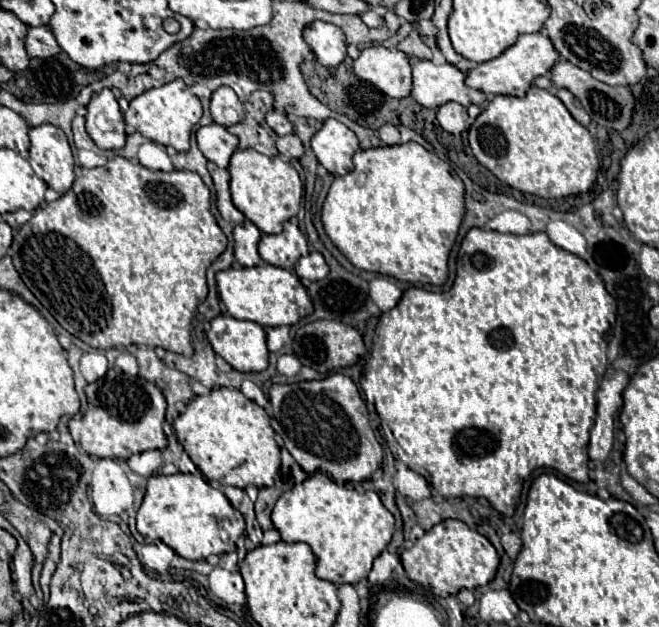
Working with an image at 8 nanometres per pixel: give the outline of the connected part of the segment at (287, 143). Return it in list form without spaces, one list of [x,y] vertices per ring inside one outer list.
[[[297,134],[281,136],[281,138],[277,140],[277,150],[279,150],[279,154],[291,156],[291,158],[301,158],[301,156],[303,156],[303,144],[301,144],[301,140],[297,138]]]

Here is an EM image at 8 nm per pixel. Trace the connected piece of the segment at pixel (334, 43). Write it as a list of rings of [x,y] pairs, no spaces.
[[[313,22],[303,32],[309,48],[323,66],[339,66],[347,56],[345,34],[329,22]]]

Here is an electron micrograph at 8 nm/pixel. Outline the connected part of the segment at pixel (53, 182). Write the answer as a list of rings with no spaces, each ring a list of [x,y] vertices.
[[[41,124],[29,130],[31,148],[29,148],[29,164],[39,178],[47,182],[49,188],[65,194],[73,180],[73,154],[69,142],[61,128],[53,124]]]

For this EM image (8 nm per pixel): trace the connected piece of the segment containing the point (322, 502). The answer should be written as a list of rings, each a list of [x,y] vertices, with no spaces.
[[[323,472],[283,492],[271,512],[271,520],[283,542],[305,542],[311,546],[317,558],[317,578],[329,580],[335,586],[343,582],[357,584],[365,578],[395,530],[393,514],[381,504],[375,492],[359,494],[357,490],[335,484]]]

